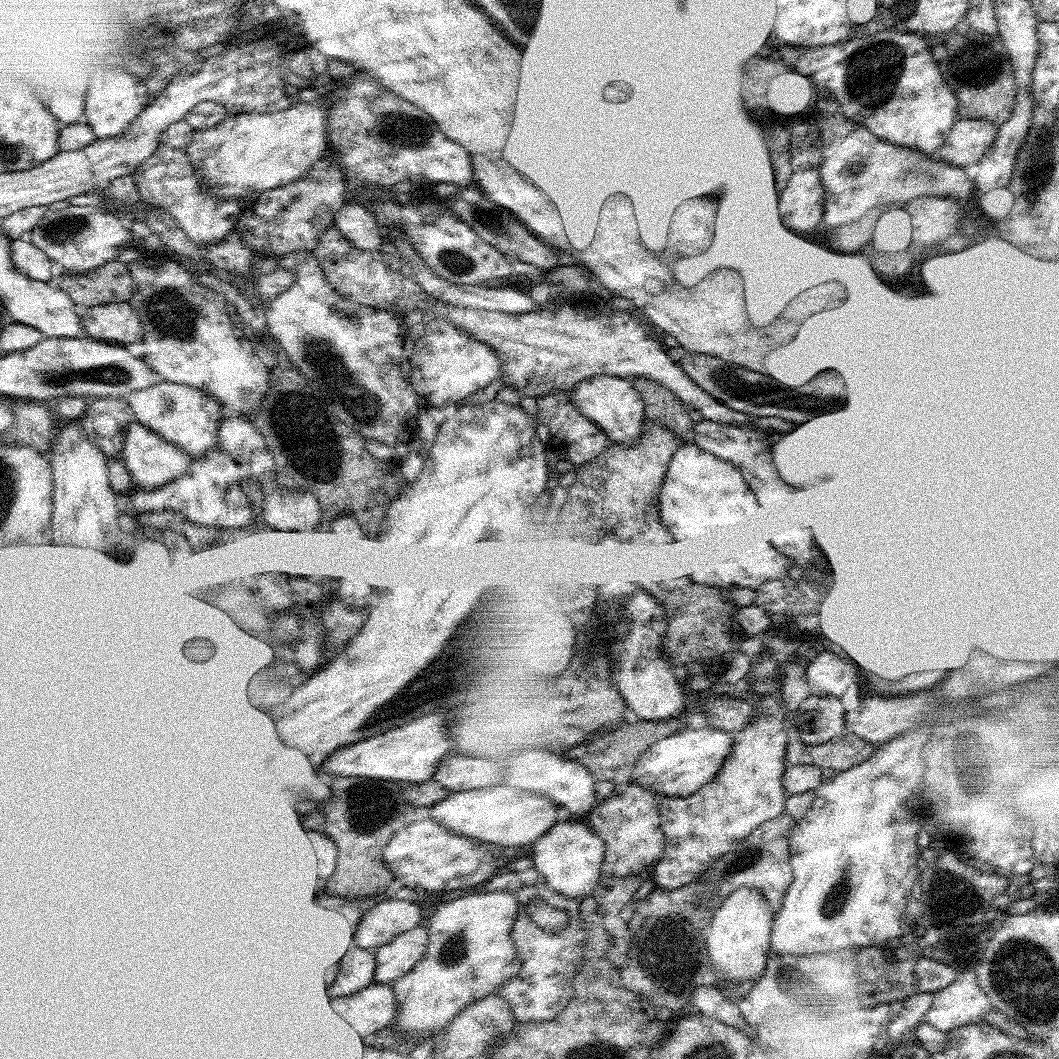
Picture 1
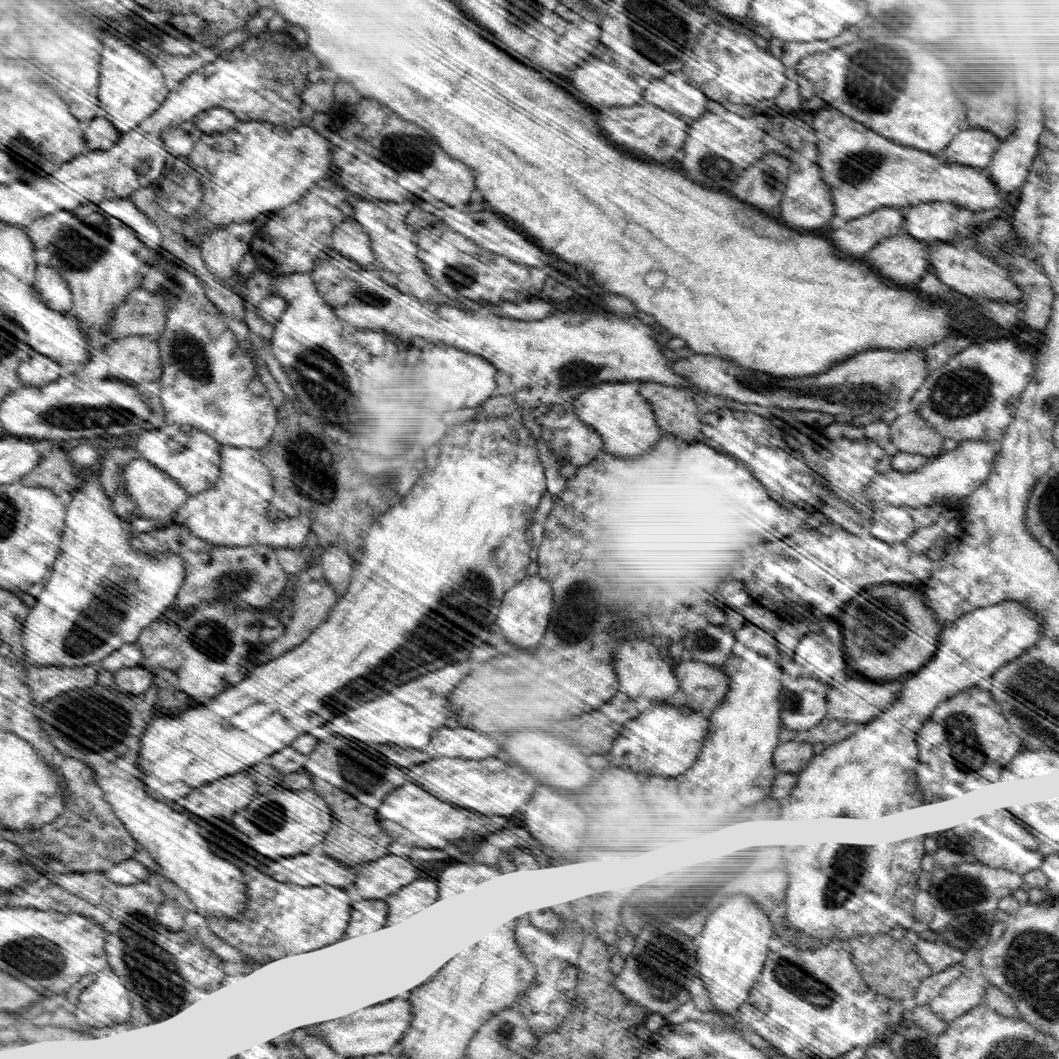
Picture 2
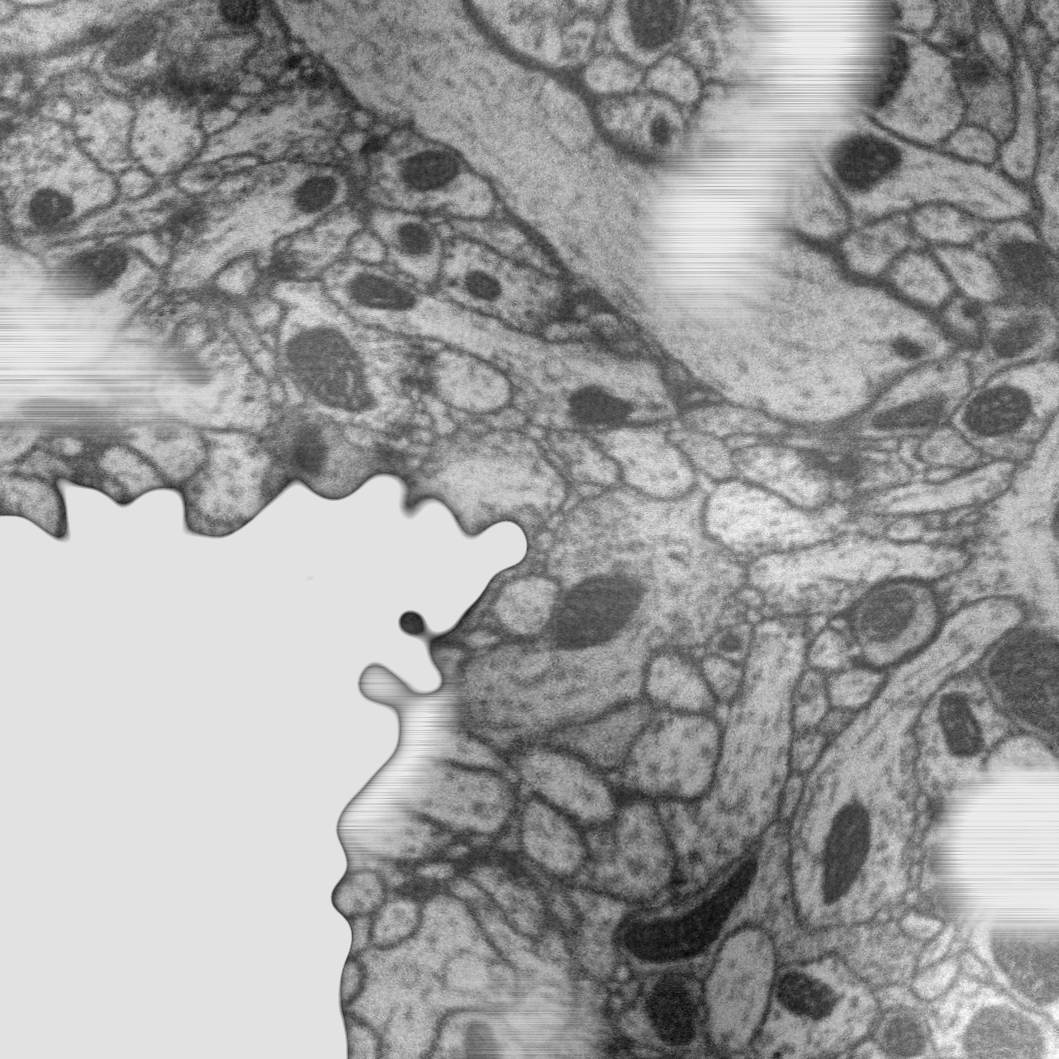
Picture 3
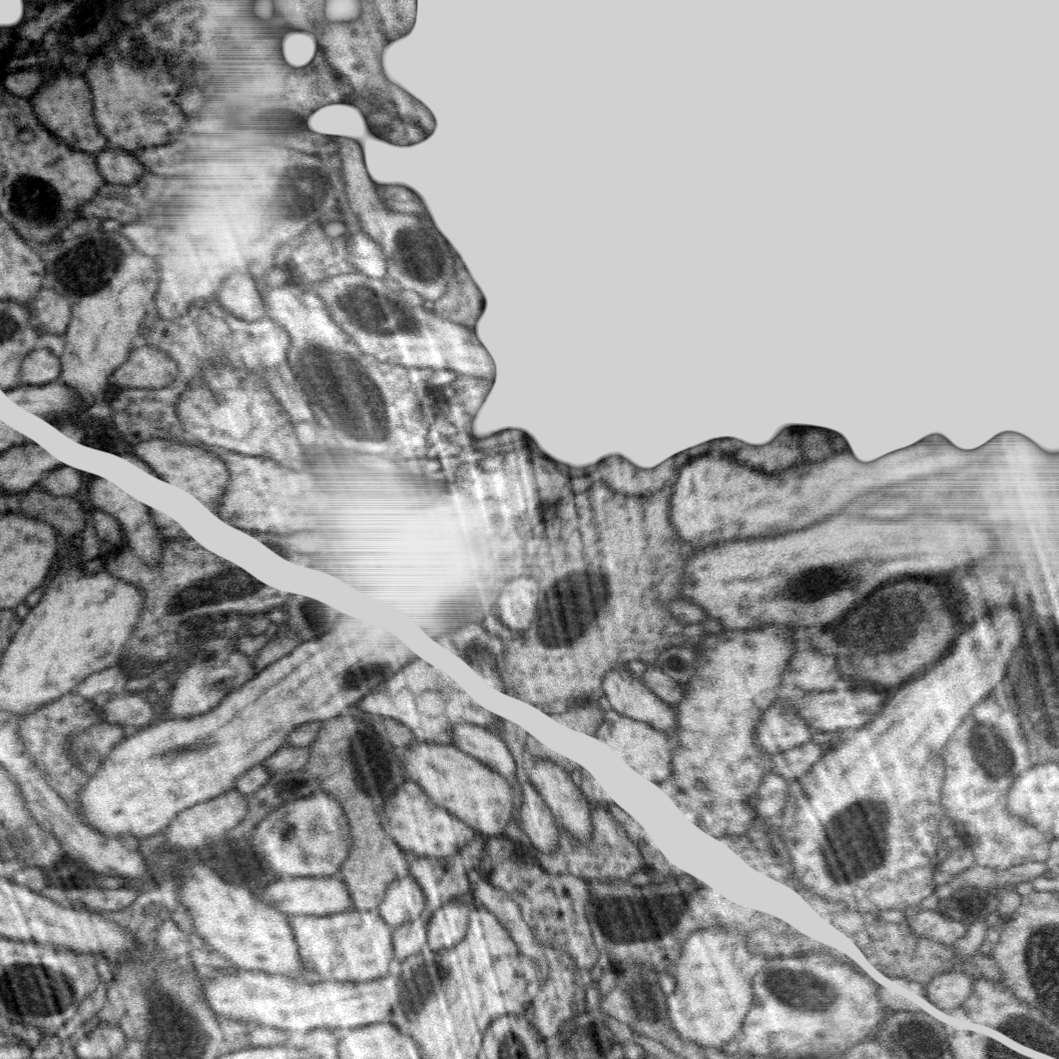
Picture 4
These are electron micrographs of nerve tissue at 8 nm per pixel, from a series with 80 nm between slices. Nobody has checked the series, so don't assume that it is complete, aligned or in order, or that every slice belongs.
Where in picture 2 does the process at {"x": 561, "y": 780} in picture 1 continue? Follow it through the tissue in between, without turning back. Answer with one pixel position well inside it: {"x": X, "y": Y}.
{"x": 557, "y": 763}

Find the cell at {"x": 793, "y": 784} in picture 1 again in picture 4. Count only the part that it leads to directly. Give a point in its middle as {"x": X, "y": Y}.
{"x": 792, "y": 764}

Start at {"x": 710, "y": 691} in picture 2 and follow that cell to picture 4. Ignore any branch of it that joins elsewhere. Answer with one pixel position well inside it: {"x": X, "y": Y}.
{"x": 654, "y": 679}

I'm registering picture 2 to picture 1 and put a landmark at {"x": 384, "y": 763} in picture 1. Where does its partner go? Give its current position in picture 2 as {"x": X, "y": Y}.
{"x": 371, "y": 728}

